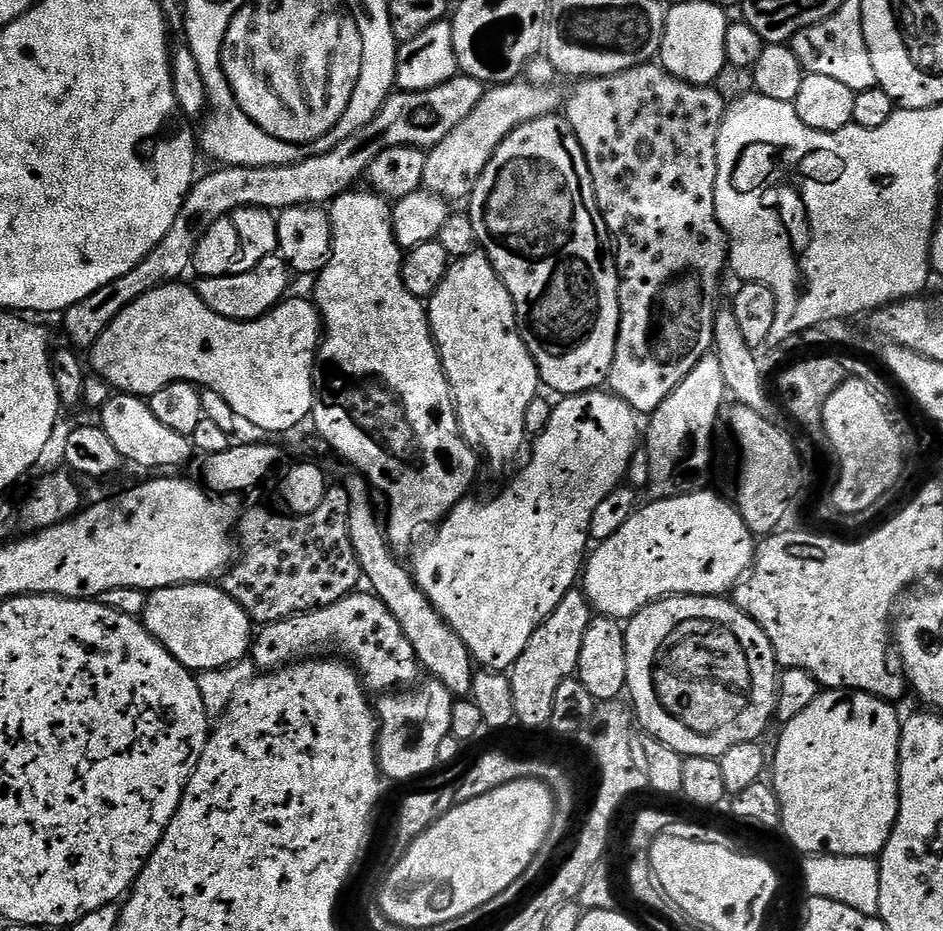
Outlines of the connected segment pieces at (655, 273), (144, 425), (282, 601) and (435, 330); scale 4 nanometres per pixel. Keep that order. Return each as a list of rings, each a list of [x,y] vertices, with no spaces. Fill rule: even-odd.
[[[649,62],[646,64],[639,64],[630,70],[622,70],[613,76],[598,76],[595,78],[584,78],[579,81],[580,84],[572,92],[572,97],[567,97],[566,103],[563,105],[562,114],[570,122],[570,126],[574,130],[574,134],[578,138],[578,142],[582,146],[582,150],[586,154],[586,162],[590,170],[590,178],[594,182],[594,194],[598,202],[598,210],[602,214],[602,218],[608,227],[608,235],[614,245],[616,254],[616,269],[618,270],[618,278],[620,279],[620,329],[618,330],[618,342],[616,343],[616,353],[614,354],[614,362],[612,369],[608,375],[606,384],[611,391],[628,403],[637,414],[650,414],[654,410],[658,410],[658,406],[662,406],[662,402],[666,402],[666,398],[678,386],[678,382],[682,382],[682,378],[686,378],[686,374],[690,374],[690,370],[694,370],[694,366],[698,366],[698,362],[702,362],[704,356],[709,355],[713,351],[714,345],[712,339],[714,338],[714,318],[718,311],[716,299],[720,296],[720,279],[724,276],[724,268],[726,272],[726,265],[728,264],[728,234],[725,232],[724,227],[718,222],[716,217],[716,179],[718,178],[718,150],[716,143],[718,142],[718,134],[720,127],[724,121],[724,114],[726,111],[725,100],[719,96],[715,87],[707,84],[691,84],[685,80],[679,80],[674,74],[670,74],[663,66],[656,62]]]
[[[127,394],[109,395],[108,401],[98,409],[98,416],[98,427],[106,430],[120,457],[133,460],[140,468],[176,468],[194,456],[191,439],[158,422],[147,399]]]
[[[329,494],[305,516],[279,516],[268,508],[252,508],[241,518],[240,565],[237,568],[229,567],[223,573],[222,587],[257,625],[273,624],[288,616],[325,608],[361,587],[358,554],[354,552],[354,542],[350,542],[348,510],[345,501],[340,500],[335,500],[335,495]]]
[[[477,250],[449,263],[448,272],[426,307],[436,349],[440,352],[444,373],[452,387],[452,401],[456,403],[456,417],[464,441],[482,457],[483,463],[484,460],[488,464],[510,463],[523,450],[526,441],[526,406],[534,402],[542,388],[540,371],[536,369],[534,358],[516,325],[516,307],[512,296],[488,257]]]

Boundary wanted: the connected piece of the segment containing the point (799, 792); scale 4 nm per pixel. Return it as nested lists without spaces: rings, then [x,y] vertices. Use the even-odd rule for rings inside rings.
[[[834,688],[831,690],[821,691],[818,698],[814,698],[814,702],[810,702],[810,706],[806,706],[806,710],[802,710],[802,714],[798,714],[798,718],[794,718],[789,724],[783,725],[779,730],[780,741],[776,744],[776,756],[771,757],[770,760],[770,783],[772,788],[778,794],[778,802],[780,803],[780,828],[784,836],[793,844],[794,847],[800,851],[800,854],[823,854],[825,856],[870,856],[873,858],[879,857],[883,852],[886,842],[890,838],[892,828],[896,825],[898,818],[898,806],[900,805],[900,725],[902,723],[902,716],[895,712],[893,705],[887,700],[879,700],[876,696],[871,696],[865,692],[854,692],[846,688]]]

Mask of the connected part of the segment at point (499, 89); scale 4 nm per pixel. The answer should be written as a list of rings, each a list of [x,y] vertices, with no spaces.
[[[529,82],[498,84],[485,91],[482,102],[470,110],[467,118],[462,118],[442,142],[438,142],[426,152],[426,170],[423,187],[435,196],[443,196],[449,202],[463,201],[471,197],[476,180],[486,170],[490,158],[506,142],[506,138],[518,126],[534,118],[542,118],[559,113],[562,108],[562,96],[556,86],[536,85]]]

